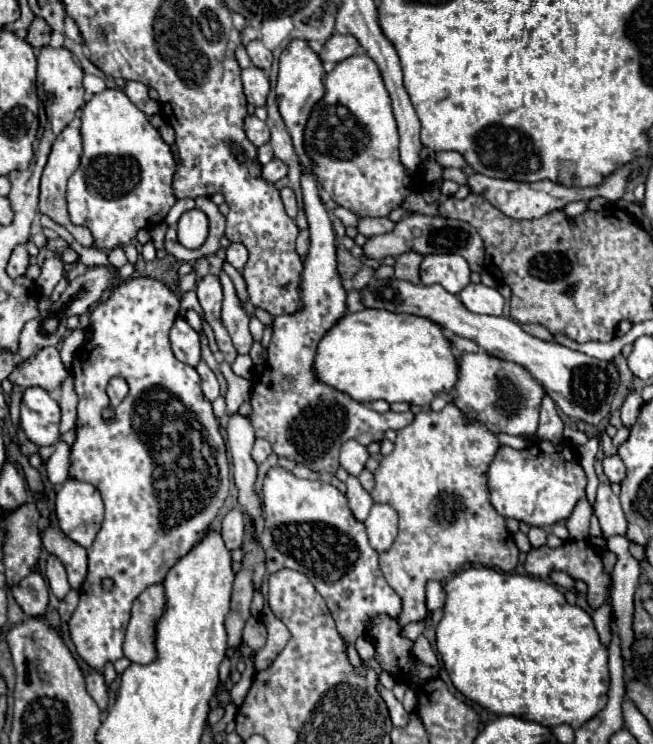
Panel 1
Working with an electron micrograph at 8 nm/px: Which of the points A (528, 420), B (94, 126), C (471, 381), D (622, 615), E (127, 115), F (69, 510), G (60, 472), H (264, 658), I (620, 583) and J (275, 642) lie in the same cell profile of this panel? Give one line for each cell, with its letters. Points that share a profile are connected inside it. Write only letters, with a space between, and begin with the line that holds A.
A C
B E
D I
F
G
H J

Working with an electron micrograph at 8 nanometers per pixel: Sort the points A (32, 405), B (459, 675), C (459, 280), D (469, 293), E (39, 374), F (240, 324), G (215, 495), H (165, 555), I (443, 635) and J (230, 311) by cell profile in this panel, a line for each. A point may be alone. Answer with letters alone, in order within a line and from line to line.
A
B I
C
D
E
F J
G H

